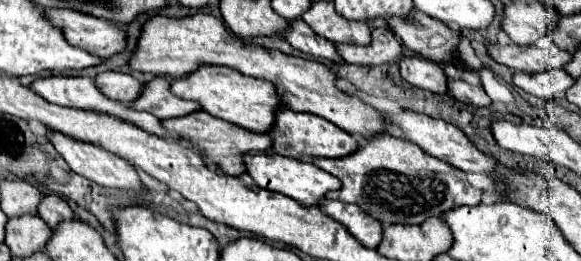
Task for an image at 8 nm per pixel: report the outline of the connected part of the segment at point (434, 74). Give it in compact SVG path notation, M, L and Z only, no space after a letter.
M404 57L398 65L400 75L410 85L432 93L446 93L446 75L438 63L428 61L424 57Z

